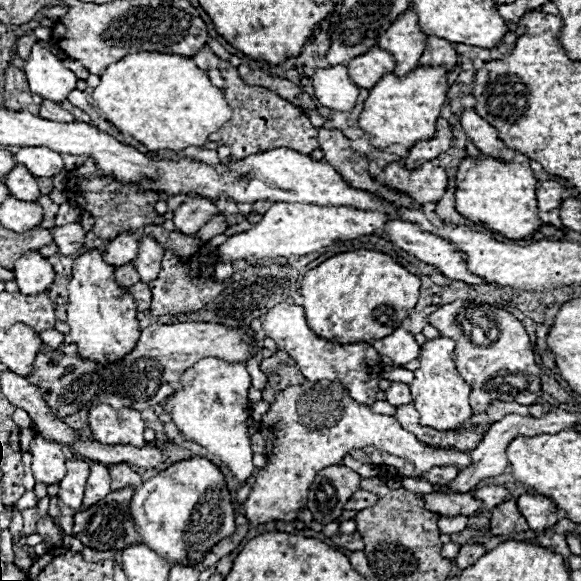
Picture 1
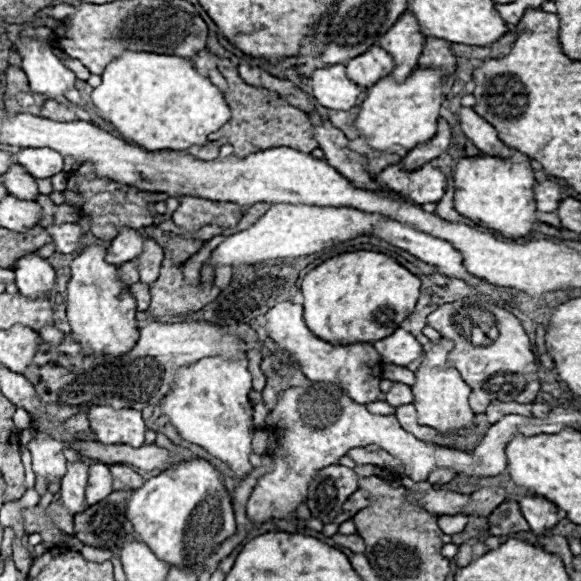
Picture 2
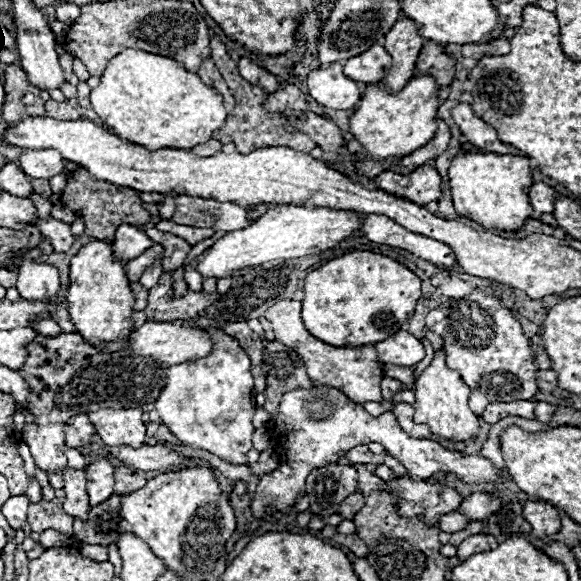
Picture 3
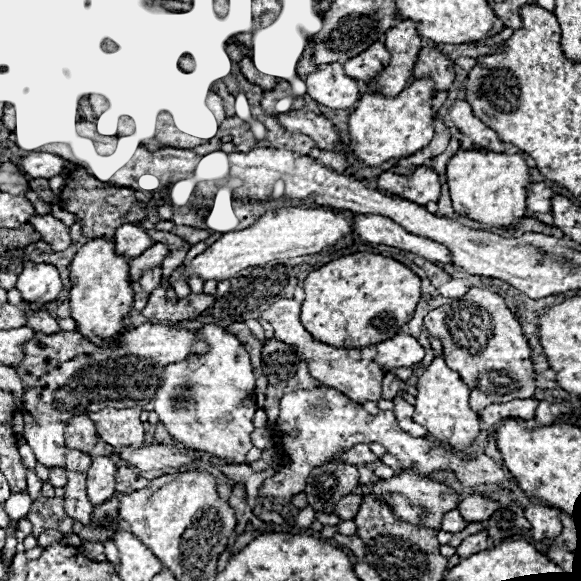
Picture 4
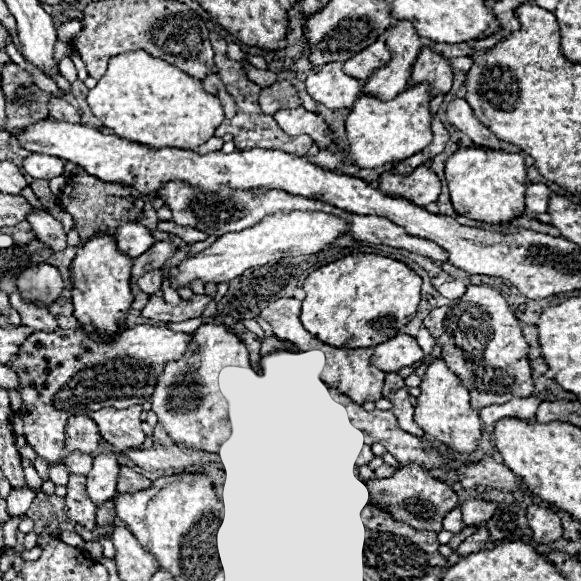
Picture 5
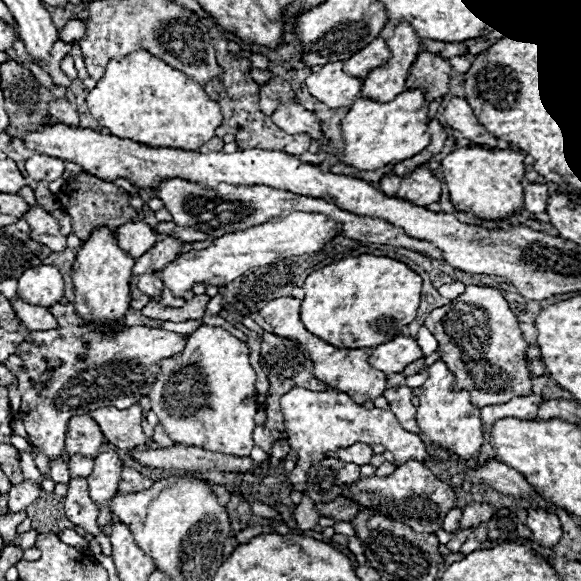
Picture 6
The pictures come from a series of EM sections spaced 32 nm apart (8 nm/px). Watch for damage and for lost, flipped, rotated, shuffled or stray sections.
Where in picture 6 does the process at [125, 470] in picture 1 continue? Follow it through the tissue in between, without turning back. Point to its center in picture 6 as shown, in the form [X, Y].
[132, 482]

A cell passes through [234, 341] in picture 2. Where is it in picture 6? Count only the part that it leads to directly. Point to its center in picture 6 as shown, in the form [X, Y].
[63, 373]

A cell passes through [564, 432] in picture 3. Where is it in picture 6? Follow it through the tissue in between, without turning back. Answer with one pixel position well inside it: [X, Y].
[564, 463]

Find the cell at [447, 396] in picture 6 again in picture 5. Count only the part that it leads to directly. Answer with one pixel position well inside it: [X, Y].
[444, 411]

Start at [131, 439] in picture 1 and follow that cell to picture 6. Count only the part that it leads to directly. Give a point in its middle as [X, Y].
[124, 428]

